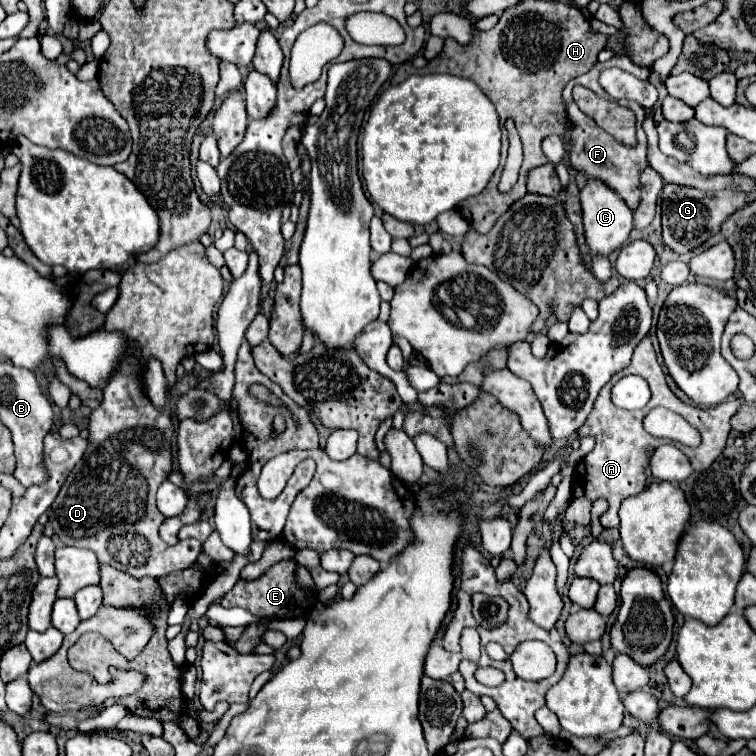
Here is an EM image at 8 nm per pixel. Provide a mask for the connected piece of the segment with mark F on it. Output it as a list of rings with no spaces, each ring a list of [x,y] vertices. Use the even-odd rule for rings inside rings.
[[[622,54],[622,56],[614,56],[610,62],[596,64],[590,72],[586,72],[586,74],[582,74],[582,76],[578,76],[578,78],[574,78],[574,80],[568,82],[568,86],[564,88],[564,102],[566,102],[568,116],[570,116],[572,124],[574,124],[574,130],[572,130],[572,136],[570,136],[570,138],[572,138],[572,140],[570,140],[570,144],[572,144],[572,146],[570,146],[570,162],[572,162],[572,166],[574,166],[578,172],[586,174],[588,178],[600,178],[604,184],[608,184],[612,190],[616,190],[616,192],[624,198],[624,202],[626,202],[630,208],[636,208],[636,206],[638,206],[638,200],[640,200],[640,172],[642,172],[644,168],[648,168],[648,164],[646,164],[646,136],[644,136],[644,130],[642,130],[642,122],[644,122],[644,116],[646,116],[644,108],[642,108],[640,104],[636,104],[636,102],[630,102],[630,100],[616,100],[618,104],[630,108],[630,110],[634,112],[634,116],[636,116],[636,144],[634,144],[634,146],[626,146],[626,144],[614,140],[614,136],[606,134],[590,116],[582,114],[582,110],[580,110],[580,108],[576,106],[576,102],[572,100],[572,88],[580,84],[580,86],[584,86],[584,88],[590,88],[594,94],[602,96],[604,100],[610,100],[610,102],[612,102],[614,98],[612,98],[612,96],[600,86],[600,82],[598,82],[600,72],[602,72],[604,68],[610,68],[610,66],[622,68],[622,70],[626,70],[626,72],[630,72],[630,74],[642,78],[642,80],[648,80],[648,76],[650,76],[650,68],[638,66],[630,56]]]

